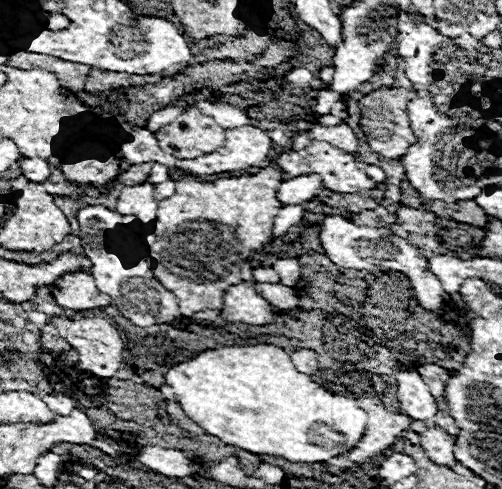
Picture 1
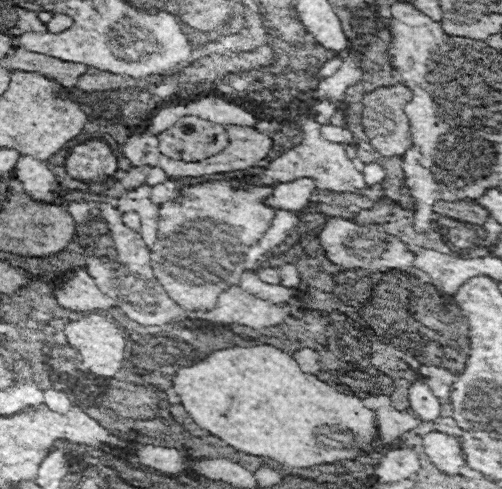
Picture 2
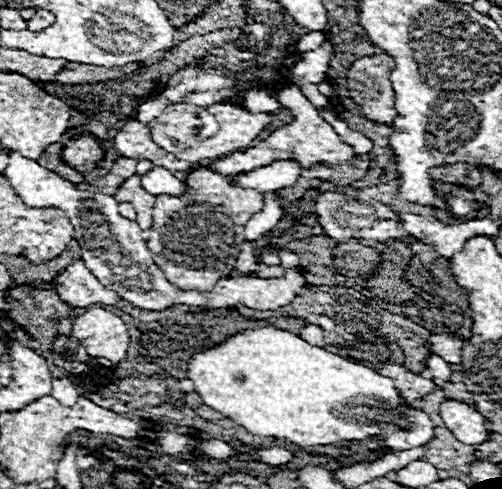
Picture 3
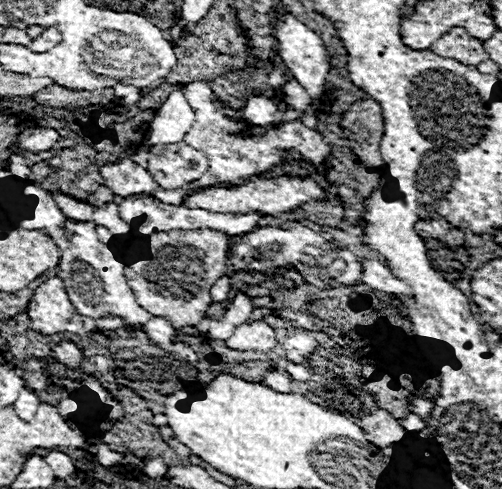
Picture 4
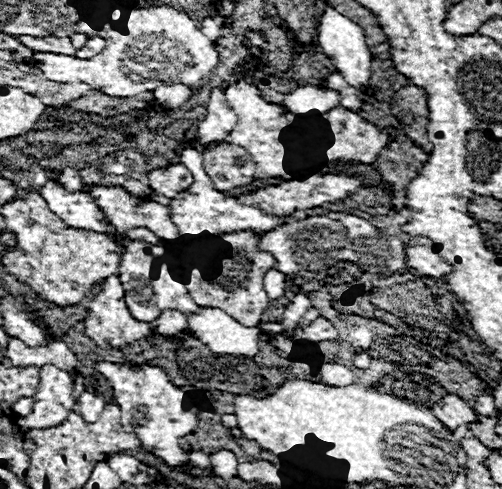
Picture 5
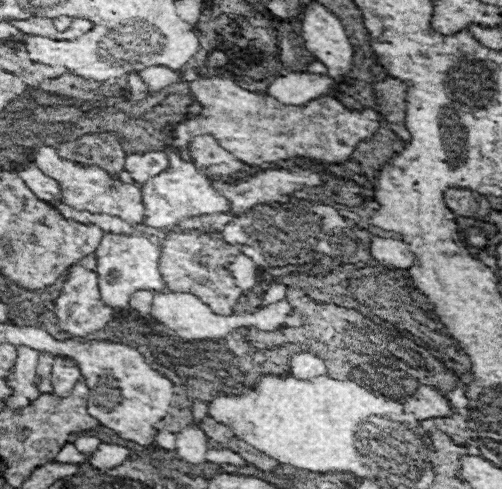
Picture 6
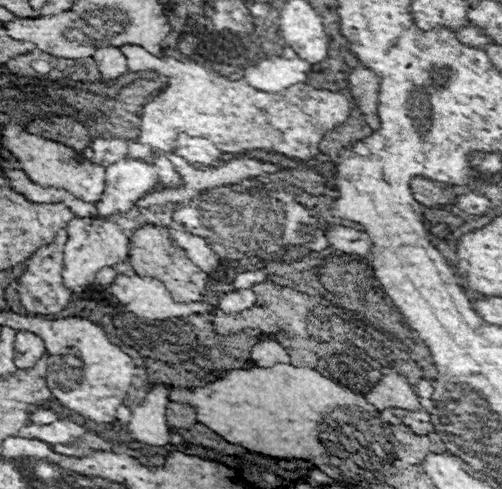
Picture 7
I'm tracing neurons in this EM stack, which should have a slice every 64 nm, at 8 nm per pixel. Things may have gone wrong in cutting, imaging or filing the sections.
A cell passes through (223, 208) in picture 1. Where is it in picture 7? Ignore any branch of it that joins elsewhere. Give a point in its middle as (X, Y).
(152, 255)

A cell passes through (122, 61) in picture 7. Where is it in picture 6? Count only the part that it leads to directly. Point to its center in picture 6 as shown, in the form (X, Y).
(137, 91)

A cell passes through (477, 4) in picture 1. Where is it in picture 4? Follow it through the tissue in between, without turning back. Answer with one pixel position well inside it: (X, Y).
(456, 45)

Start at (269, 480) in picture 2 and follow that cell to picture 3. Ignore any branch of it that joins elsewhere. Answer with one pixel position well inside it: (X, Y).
(271, 456)

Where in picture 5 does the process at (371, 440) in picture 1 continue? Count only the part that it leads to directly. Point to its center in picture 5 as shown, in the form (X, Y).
(453, 411)

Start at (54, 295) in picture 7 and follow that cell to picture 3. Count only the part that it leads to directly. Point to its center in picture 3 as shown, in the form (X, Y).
(78, 288)

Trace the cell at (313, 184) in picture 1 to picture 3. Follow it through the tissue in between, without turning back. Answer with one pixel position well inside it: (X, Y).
(268, 179)

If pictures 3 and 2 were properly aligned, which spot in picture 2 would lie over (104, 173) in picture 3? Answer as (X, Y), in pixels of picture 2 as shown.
(112, 182)

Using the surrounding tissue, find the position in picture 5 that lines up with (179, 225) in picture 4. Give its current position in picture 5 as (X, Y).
(231, 223)

